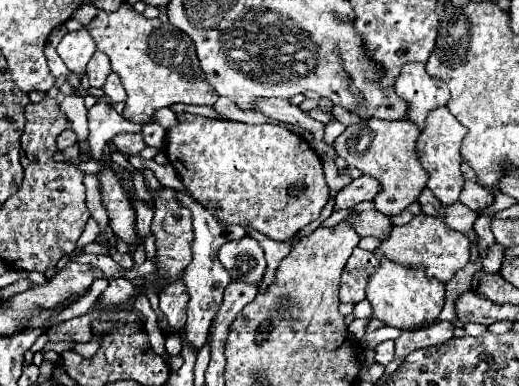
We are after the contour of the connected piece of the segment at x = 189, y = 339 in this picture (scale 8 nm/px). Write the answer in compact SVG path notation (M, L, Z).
M181 195L181 203L185 203L185 207L189 207L193 211L193 231L195 231L195 241L193 241L193 261L191 265L185 269L185 285L189 291L189 307L187 307L187 323L183 329L183 341L189 343L195 351L199 351L205 341L207 341L207 333L209 333L209 325L211 319L217 315L219 307L221 307L221 299L223 299L223 291L231 281L231 275L225 271L225 267L221 267L219 259L217 259L217 251L223 243L227 241L237 241L245 235L245 229L241 225L225 225L219 223L219 219L207 211L205 207L201 207L201 203L193 201L189 195Z

